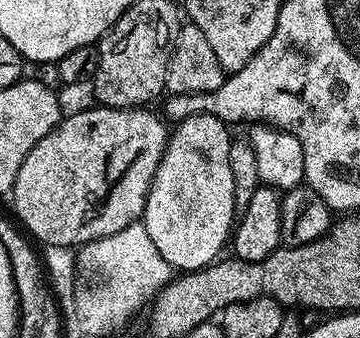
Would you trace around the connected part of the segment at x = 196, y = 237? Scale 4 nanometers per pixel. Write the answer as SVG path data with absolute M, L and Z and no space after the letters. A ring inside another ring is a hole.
M205 112L179 121L171 129L168 148L160 159L148 191L142 223L162 258L177 273L197 272L213 263L223 253L220 251L226 248L234 231L238 219L234 173L230 170L230 150L234 136L228 132L231 132L229 125L223 124L218 118L207 116Z

